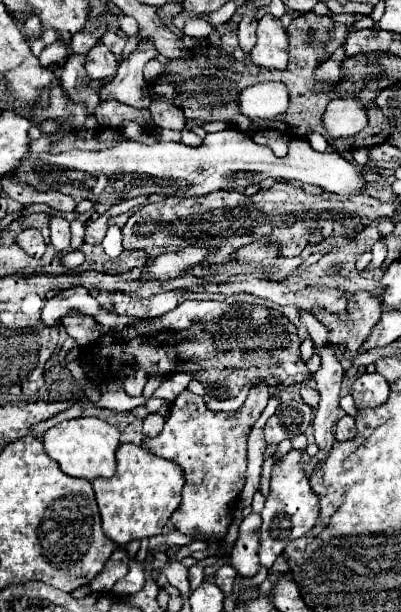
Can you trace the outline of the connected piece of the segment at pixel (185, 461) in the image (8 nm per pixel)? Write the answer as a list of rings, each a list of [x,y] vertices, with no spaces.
[[[256,385],[250,389],[246,403],[238,412],[210,411],[206,403],[190,393],[188,389],[172,403],[168,421],[158,437],[146,439],[142,445],[174,463],[184,471],[186,483],[182,489],[182,503],[172,513],[172,525],[194,539],[206,541],[208,537],[222,539],[232,523],[230,515],[234,499],[240,497],[246,483],[246,449],[248,436],[256,419],[262,415],[270,399],[266,385]]]

